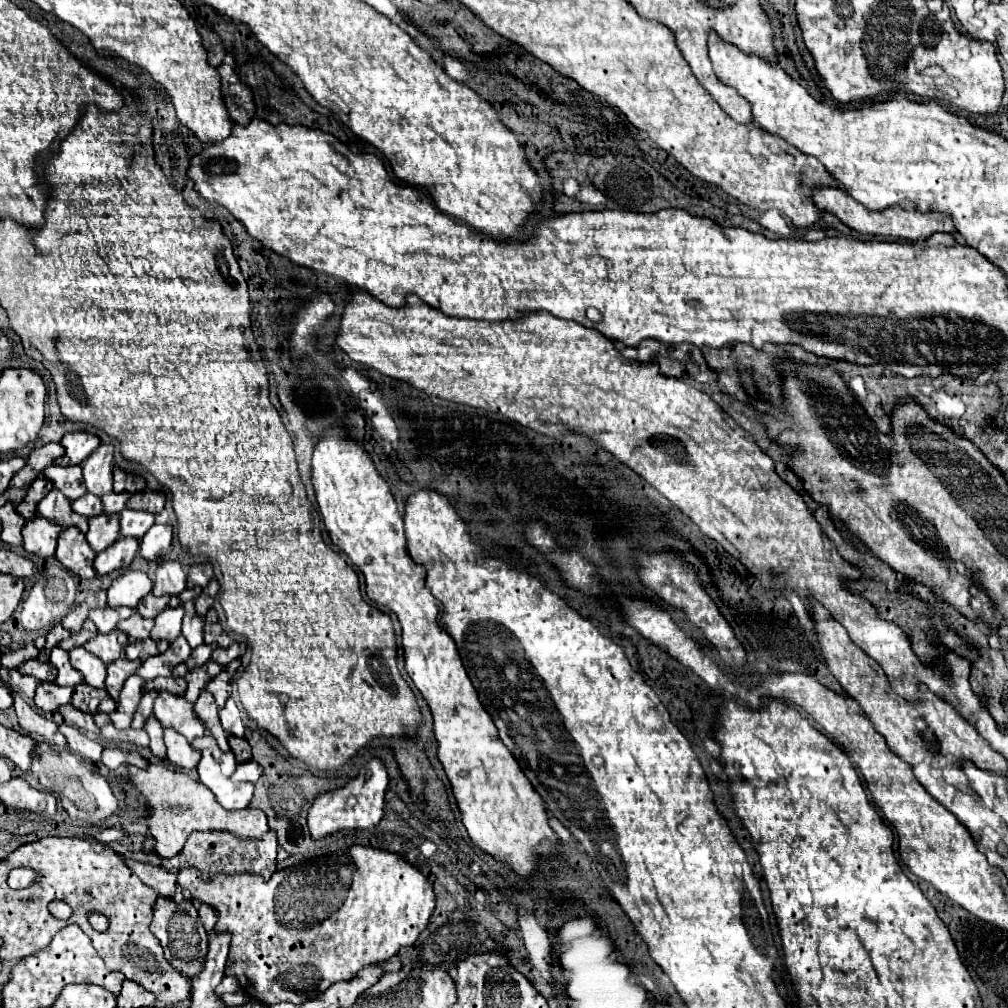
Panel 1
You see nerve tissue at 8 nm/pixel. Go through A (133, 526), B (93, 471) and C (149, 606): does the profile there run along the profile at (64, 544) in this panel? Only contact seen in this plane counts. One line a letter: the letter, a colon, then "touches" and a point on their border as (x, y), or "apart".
A: apart
B: apart
C: apart

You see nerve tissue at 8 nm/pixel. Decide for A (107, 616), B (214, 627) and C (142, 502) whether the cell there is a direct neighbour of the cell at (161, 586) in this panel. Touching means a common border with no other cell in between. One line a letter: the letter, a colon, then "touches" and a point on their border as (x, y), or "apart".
A: apart
B: apart
C: apart

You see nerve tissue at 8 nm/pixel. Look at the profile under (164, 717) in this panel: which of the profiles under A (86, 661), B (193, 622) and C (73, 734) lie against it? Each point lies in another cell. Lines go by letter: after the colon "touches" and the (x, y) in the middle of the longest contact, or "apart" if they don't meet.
A: apart
B: apart
C: apart

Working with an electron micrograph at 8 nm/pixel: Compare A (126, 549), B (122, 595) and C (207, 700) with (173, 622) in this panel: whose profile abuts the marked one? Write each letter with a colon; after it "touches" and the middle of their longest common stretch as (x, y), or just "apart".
A: apart
B: apart
C: apart

